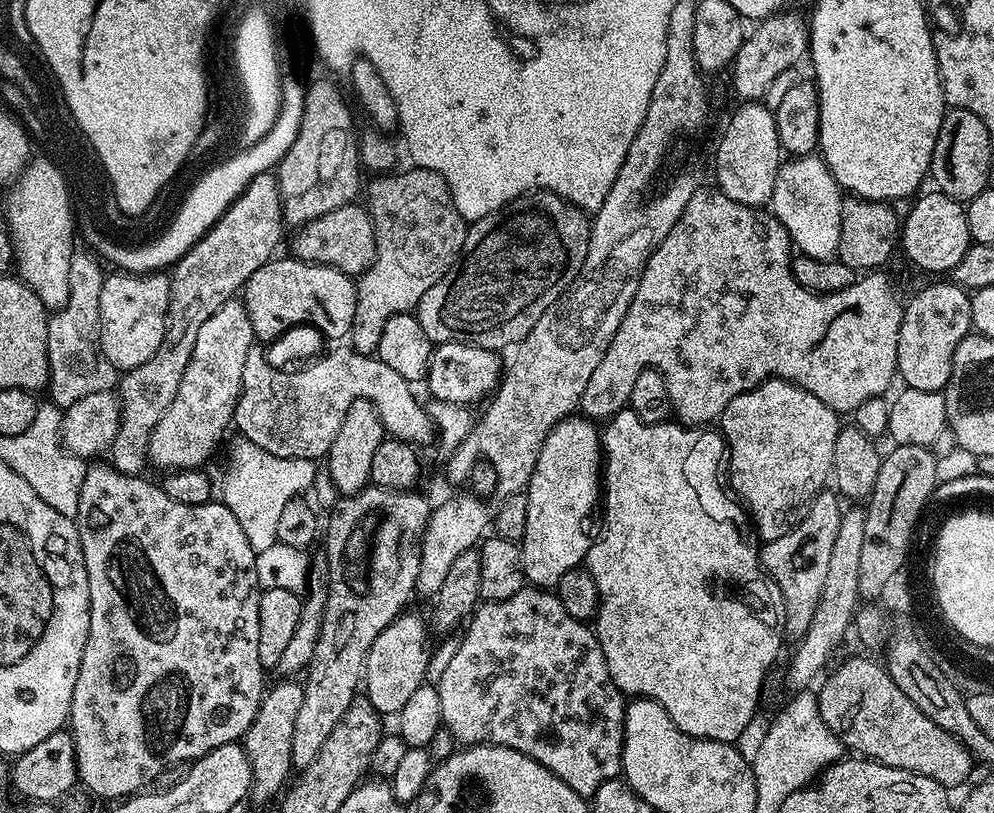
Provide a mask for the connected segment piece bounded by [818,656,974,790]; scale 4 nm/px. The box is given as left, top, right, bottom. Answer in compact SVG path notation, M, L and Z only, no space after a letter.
M852 656L834 668L823 677L824 685L818 689L820 713L822 722L830 726L845 749L853 748L856 751L853 753L891 768L934 778L934 782L949 790L955 790L971 774L974 761L964 743L942 730L942 726L930 722L898 690L883 663Z

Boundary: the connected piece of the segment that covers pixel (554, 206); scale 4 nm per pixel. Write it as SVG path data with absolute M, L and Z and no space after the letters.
M533 190L519 196L516 200L511 200L505 208L486 214L486 218L475 221L469 227L468 237L464 243L464 248L460 251L460 258L456 261L456 266L451 268L438 282L434 282L434 286L430 286L430 290L426 290L426 294L422 294L422 298L416 304L414 309L416 321L420 323L422 330L426 330L426 338L430 338L433 345L445 344L453 340L459 344L473 344L493 350L508 347L511 349L524 340L526 334L530 334L530 330L534 330L534 322L538 322L538 318L542 318L542 314L546 314L546 310L550 310L550 306L555 300L568 289L570 282L574 282L574 278L582 270L582 262L586 262L588 239L591 233L592 221L589 213L585 212L583 208L574 206L558 194L547 190Z

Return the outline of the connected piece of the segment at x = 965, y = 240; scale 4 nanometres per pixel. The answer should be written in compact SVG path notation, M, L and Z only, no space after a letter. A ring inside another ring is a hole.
M939 190L931 191L925 191L911 201L912 209L909 210L908 217L903 217L898 244L902 252L904 248L905 258L914 267L921 268L924 272L951 273L974 243L968 225L968 213L961 201L950 198Z

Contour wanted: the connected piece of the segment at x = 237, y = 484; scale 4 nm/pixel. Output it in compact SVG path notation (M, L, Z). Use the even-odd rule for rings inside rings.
M242 435L235 439L228 448L232 457L224 472L222 503L228 507L230 514L234 514L234 518L238 518L238 526L242 526L246 542L250 542L256 553L270 550L270 546L278 543L276 531L282 510L291 500L305 495L304 491L316 480L318 464L310 458L278 458L278 454L270 454L262 450L262 446L254 446L254 442Z

